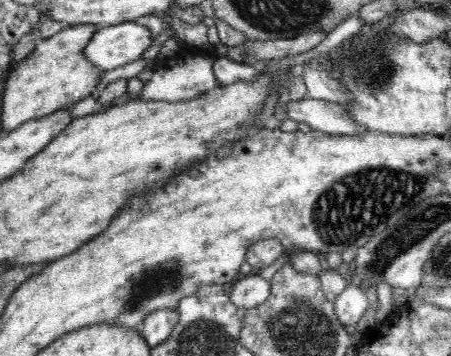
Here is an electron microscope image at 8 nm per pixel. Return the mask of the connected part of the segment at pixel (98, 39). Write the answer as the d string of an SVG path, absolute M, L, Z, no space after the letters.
M142 21L99 26L83 55L100 70L114 70L138 60L152 41L151 30Z

